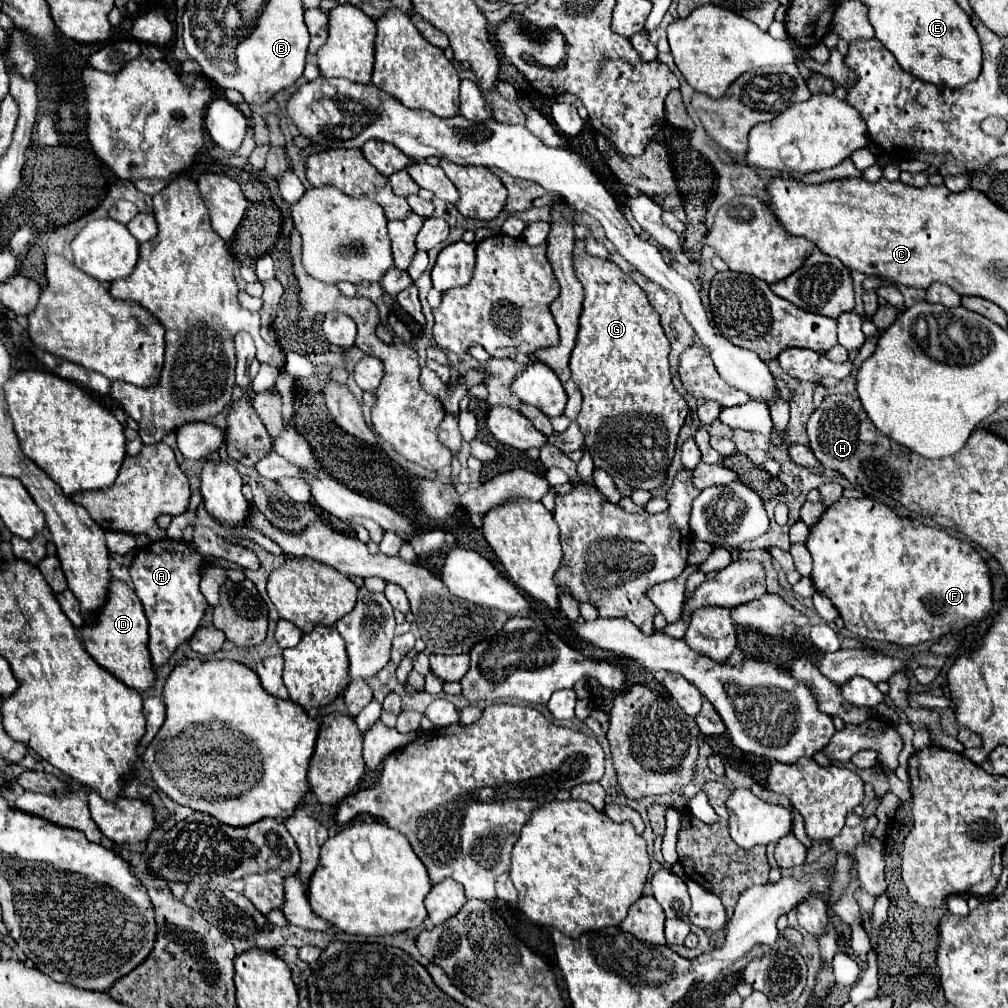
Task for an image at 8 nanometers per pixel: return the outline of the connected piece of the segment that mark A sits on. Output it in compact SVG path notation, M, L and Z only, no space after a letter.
M196 524L192 540L172 540L162 538L148 546L144 546L130 564L130 578L134 582L136 596L140 598L146 618L150 622L150 654L154 668L162 666L172 652L186 640L192 638L196 628L200 626L204 612L208 608L206 598L200 592L200 576L206 560L224 558L228 562L236 562L248 570L258 570L260 560L258 556L240 546L232 544L226 538L216 536L210 528Z

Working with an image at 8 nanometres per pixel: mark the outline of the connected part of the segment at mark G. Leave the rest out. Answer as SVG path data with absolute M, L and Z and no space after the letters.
M578 240L574 248L574 270L584 286L584 310L580 316L576 346L570 354L570 370L572 380L582 392L578 424L586 438L586 448L592 454L594 468L612 476L620 496L630 496L636 488L650 492L666 482L666 472L676 452L676 438L688 414L684 398L672 386L668 368L670 342L660 326L658 312L654 312L646 294L630 278L630 274L624 274L610 260L586 254L582 240Z

